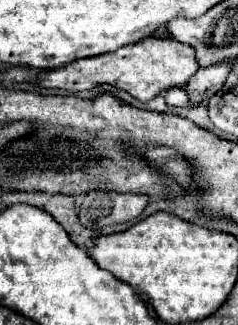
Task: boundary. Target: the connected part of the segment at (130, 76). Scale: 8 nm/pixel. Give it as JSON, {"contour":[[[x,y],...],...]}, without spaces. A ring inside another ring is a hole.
{"contour":[[[146,38],[136,44],[122,46],[114,52],[106,52],[100,56],[90,56],[82,60],[74,60],[62,68],[50,70],[42,74],[42,86],[46,88],[66,88],[72,92],[90,90],[96,84],[112,84],[128,94],[132,94],[140,102],[148,102],[154,96],[164,96],[170,88],[186,88],[188,80],[200,70],[196,60],[196,50],[190,44],[182,44],[172,38]]]}

